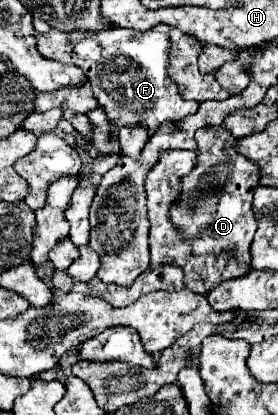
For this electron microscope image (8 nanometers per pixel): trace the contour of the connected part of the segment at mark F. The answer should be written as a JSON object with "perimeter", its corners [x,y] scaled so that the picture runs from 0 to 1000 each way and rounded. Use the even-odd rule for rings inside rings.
{"perimeter":[[[594,58],[572,67],[536,67],[529,77],[486,77],[464,67],[399,67],[371,77],[219,77],[176,72],[169,82],[133,82],[133,120],[183,145],[227,154],[284,159],[335,212],[349,246],[385,270],[399,299],[486,304],[514,299],[550,328],[586,299],[637,299],[673,280],[701,275],[716,246],[658,241],[629,212],[629,198],[601,183],[608,154],[608,77]]]}

